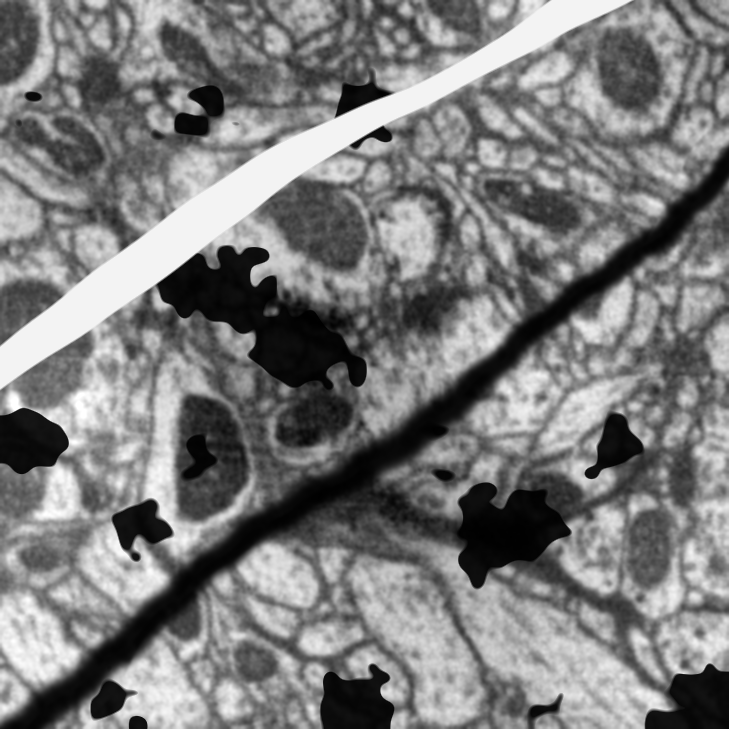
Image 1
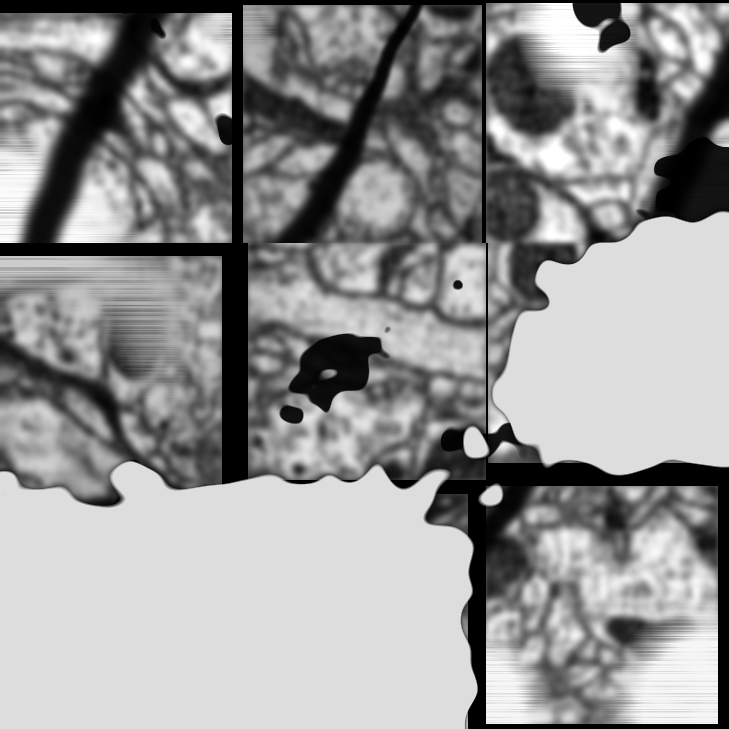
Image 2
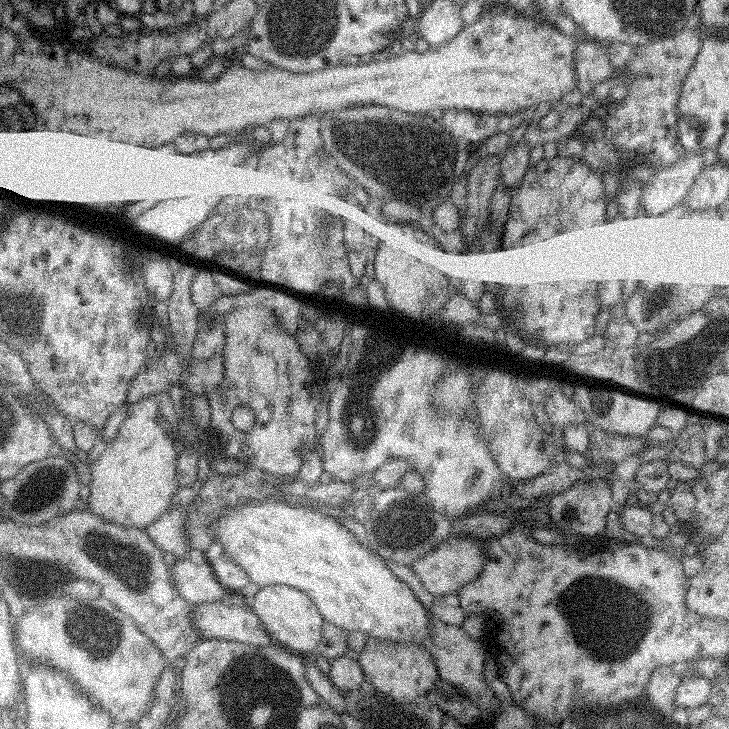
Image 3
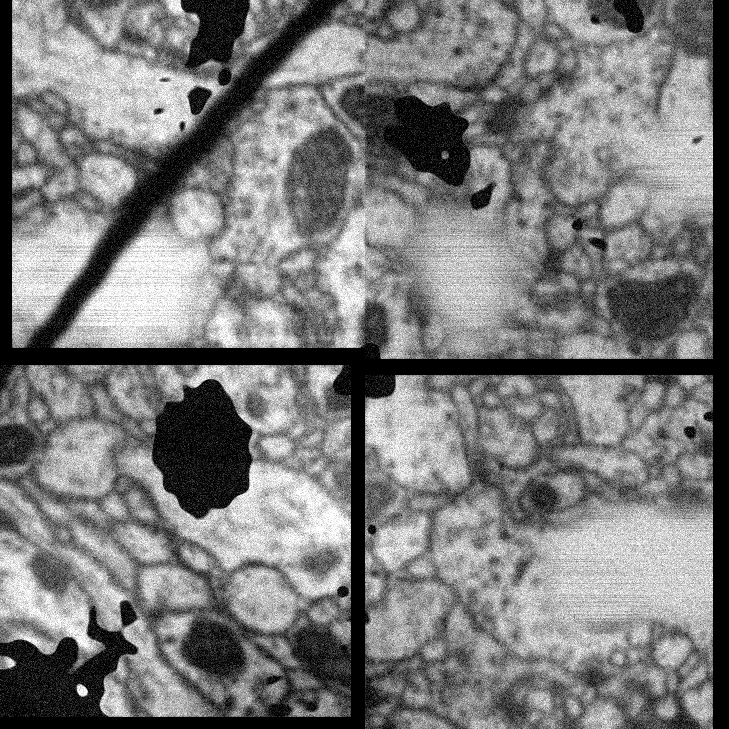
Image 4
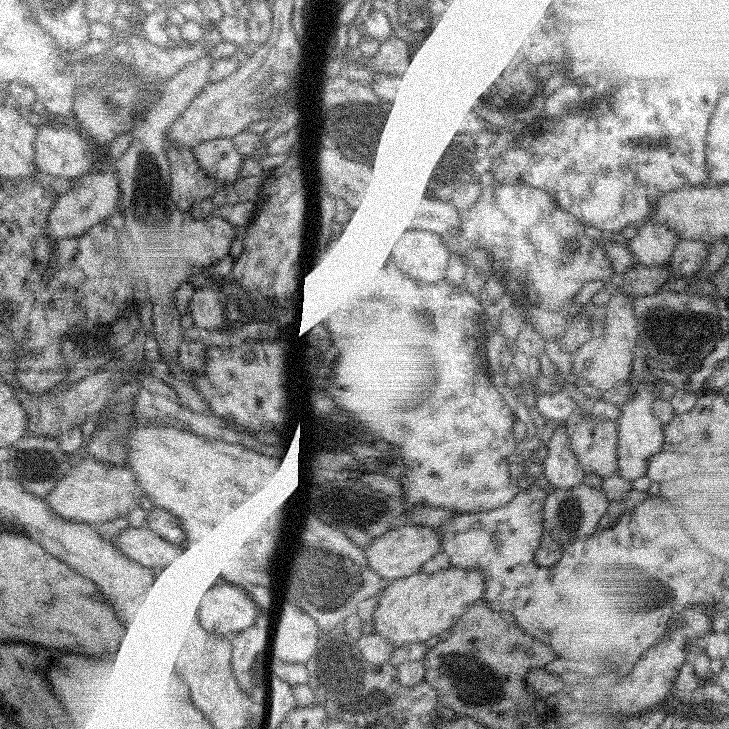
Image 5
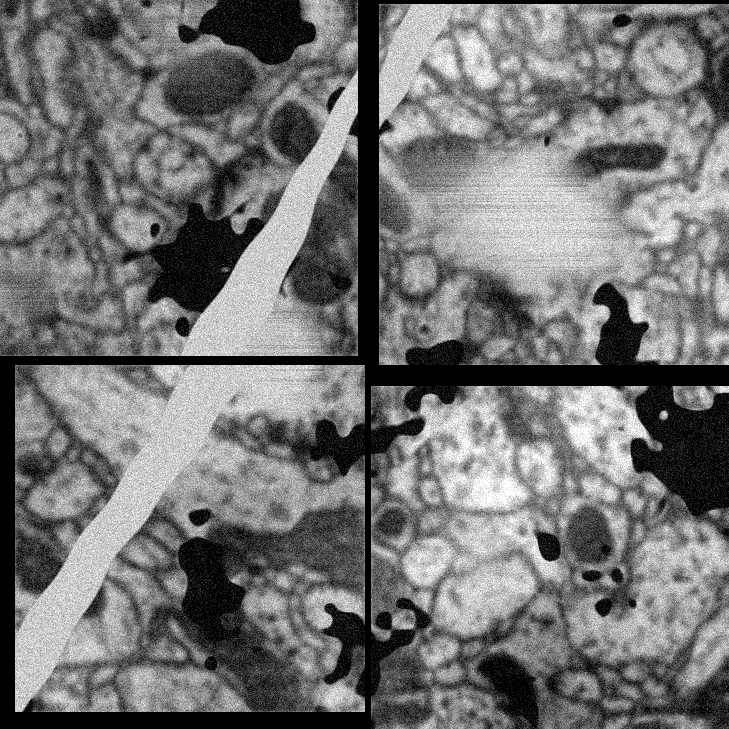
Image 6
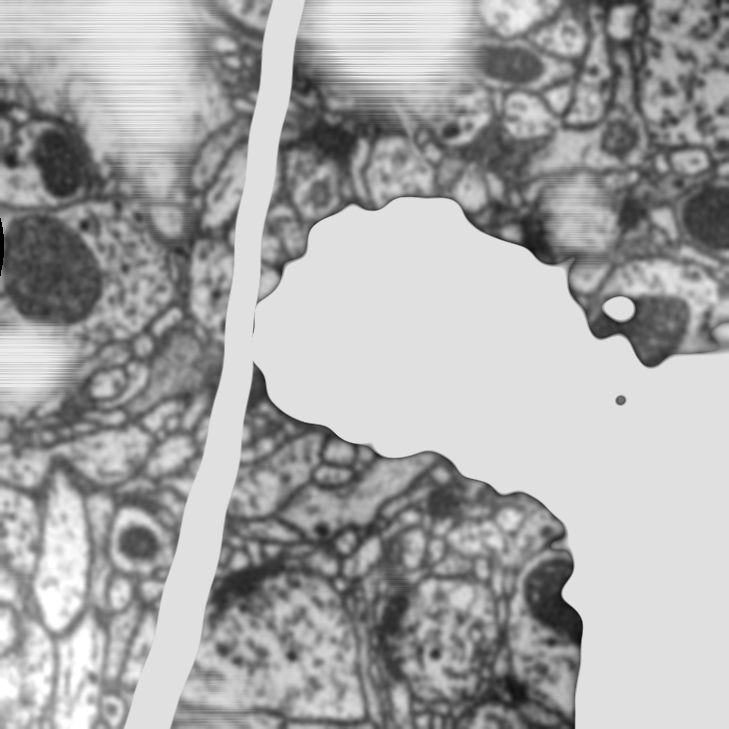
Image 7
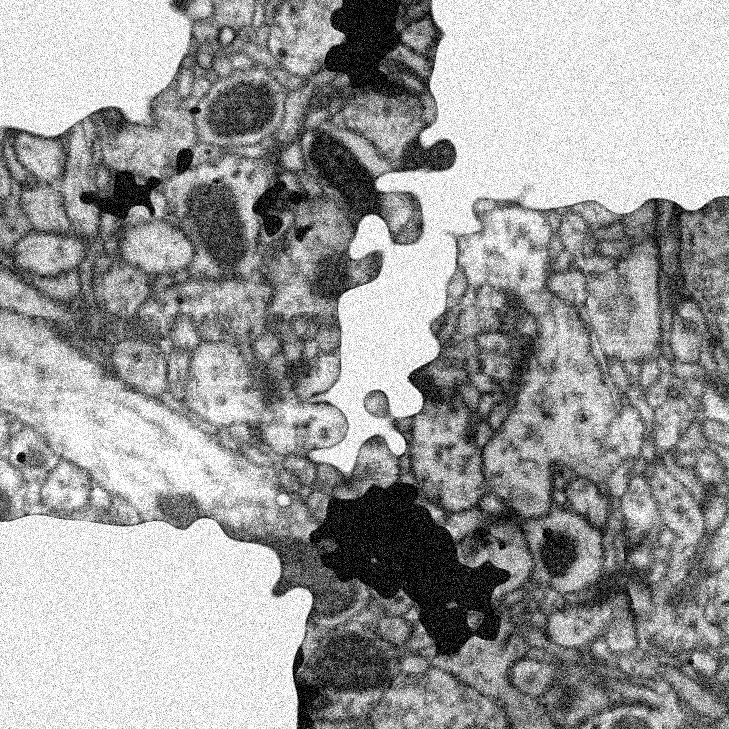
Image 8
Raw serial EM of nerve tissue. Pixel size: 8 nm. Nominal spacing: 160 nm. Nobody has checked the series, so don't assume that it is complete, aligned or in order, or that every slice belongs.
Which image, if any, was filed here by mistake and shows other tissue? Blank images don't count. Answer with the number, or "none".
7

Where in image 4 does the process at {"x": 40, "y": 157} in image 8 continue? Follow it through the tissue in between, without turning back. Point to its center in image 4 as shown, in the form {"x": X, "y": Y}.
{"x": 108, "y": 180}

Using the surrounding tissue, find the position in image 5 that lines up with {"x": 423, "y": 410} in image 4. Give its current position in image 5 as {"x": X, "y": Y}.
{"x": 477, "y": 429}

